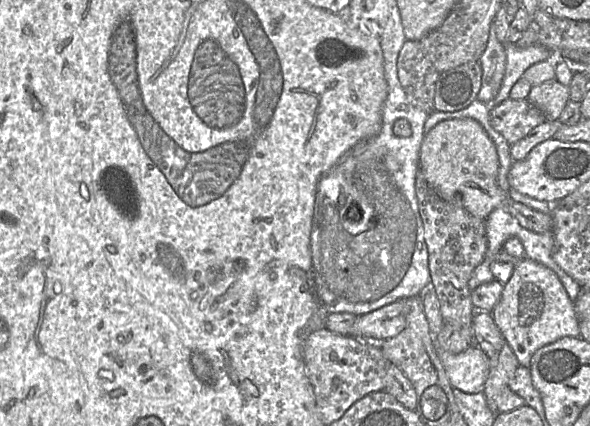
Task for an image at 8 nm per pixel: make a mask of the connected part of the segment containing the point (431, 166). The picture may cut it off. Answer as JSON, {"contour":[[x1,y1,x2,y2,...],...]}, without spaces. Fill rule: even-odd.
{"contour":[[473,118,440,121,423,137,420,147,420,172,443,200,451,200,455,195,460,195,464,208,477,218,485,220,492,210,503,208,515,217,522,227,537,233,553,233,554,222,551,213,539,212,512,200,498,185,498,169,496,147,482,125]]}

